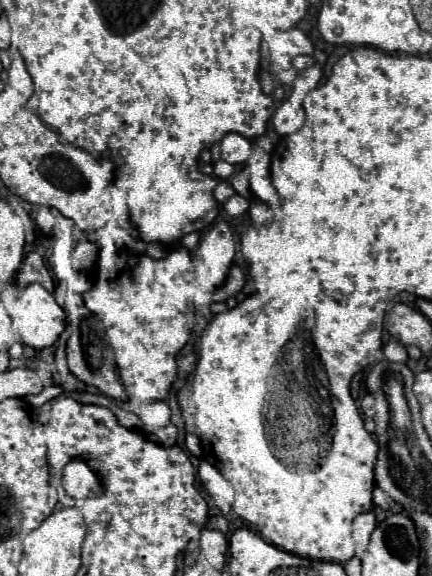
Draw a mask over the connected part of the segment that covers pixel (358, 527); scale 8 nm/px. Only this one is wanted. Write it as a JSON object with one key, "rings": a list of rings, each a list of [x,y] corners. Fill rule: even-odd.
{"rings":[[[373,509],[361,511],[359,515],[355,515],[355,519],[353,519],[353,539],[355,539],[355,545],[357,545],[359,557],[369,543],[369,535],[371,535],[373,527],[375,527],[375,511]]]}

